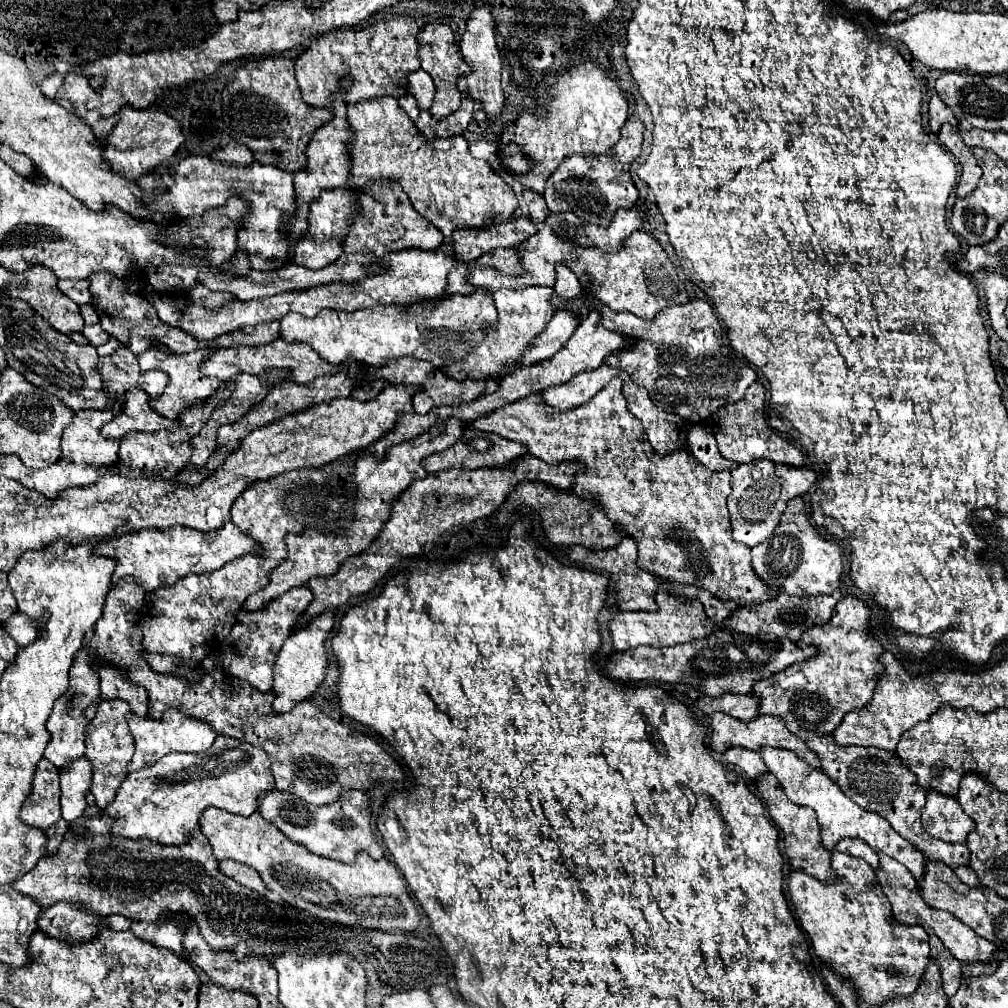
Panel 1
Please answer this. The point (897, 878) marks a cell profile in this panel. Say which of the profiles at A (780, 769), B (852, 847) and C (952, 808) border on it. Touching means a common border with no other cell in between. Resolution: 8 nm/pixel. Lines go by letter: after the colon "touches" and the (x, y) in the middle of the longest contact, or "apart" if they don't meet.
A: touches (899, 863)
B: touches (878, 859)
C: apart

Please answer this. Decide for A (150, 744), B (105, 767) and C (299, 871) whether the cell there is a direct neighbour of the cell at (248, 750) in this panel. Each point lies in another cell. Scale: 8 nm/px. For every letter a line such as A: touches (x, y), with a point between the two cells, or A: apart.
A: touches (175, 751)
B: touches (116, 793)
C: touches (223, 809)

